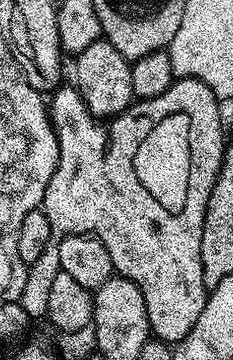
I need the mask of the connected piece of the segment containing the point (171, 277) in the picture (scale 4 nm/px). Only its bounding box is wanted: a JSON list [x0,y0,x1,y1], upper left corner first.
[42,86,209,343]

